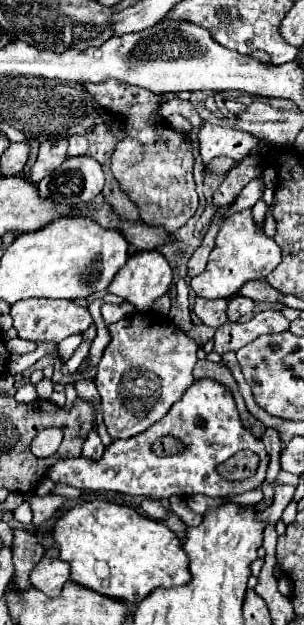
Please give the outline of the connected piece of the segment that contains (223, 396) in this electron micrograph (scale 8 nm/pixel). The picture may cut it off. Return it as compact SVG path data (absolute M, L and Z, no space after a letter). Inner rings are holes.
M202 378L202 380L194 380L192 386L188 386L188 390L182 394L180 402L176 402L176 406L172 406L172 410L160 420L156 422L152 428L148 428L144 434L138 434L138 436L132 436L128 440L114 440L110 446L106 446L104 450L104 456L100 460L90 460L90 458L84 458L84 456L78 456L78 458L64 458L64 460L56 460L52 464L52 468L48 468L48 478L52 482L62 482L62 484L68 484L68 486L74 486L74 488L80 488L80 490L96 490L96 492L122 492L122 494L134 494L134 496L150 496L150 498L170 498L172 494L176 496L190 496L190 494L206 494L206 496L212 496L212 498L218 498L218 496L232 496L232 494L242 494L242 492L248 492L248 490L254 490L258 488L264 478L266 478L266 468L268 468L268 454L264 450L264 444L254 438L240 422L240 416L238 416L238 410L236 410L236 404L234 404L234 398L232 398L232 392L216 382L216 380L210 380L210 378ZM164 434L172 434L176 438L180 438L186 446L186 454L182 456L170 456L170 458L158 458L154 456L152 452L152 442ZM238 450L252 450L260 456L260 466L256 470L254 476L246 478L246 480L224 480L222 476L216 474L216 466L222 464L224 460L228 460L230 456L234 456Z

